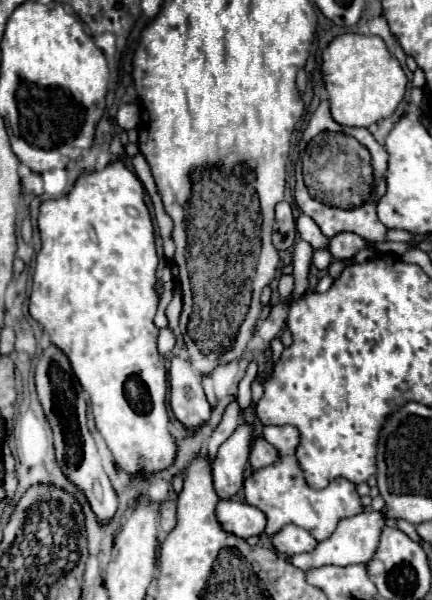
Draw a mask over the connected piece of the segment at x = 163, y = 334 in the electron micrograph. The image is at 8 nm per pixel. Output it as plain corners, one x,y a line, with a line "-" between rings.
164,328
160,330
160,336
158,336
158,350
162,356
166,356
176,344
176,334
170,330
170,328

